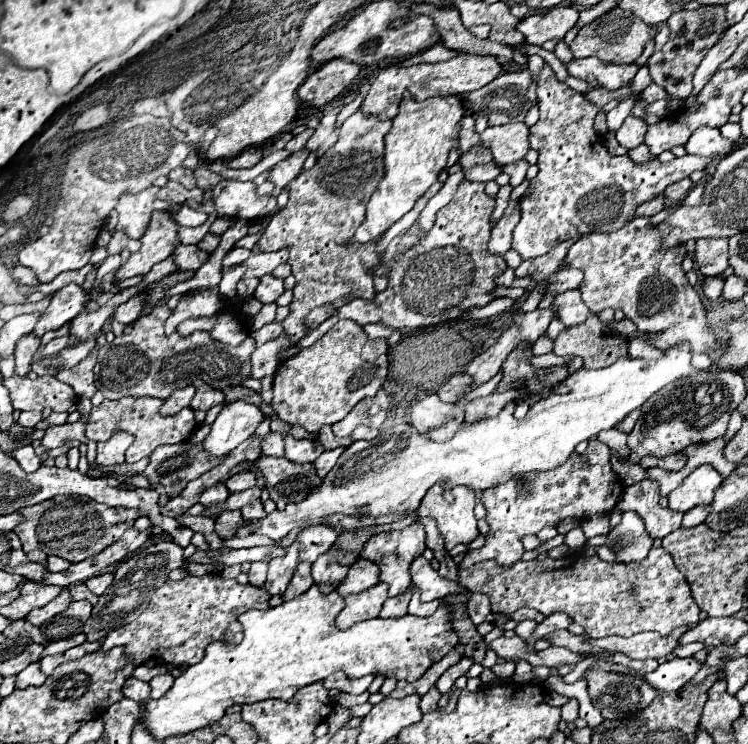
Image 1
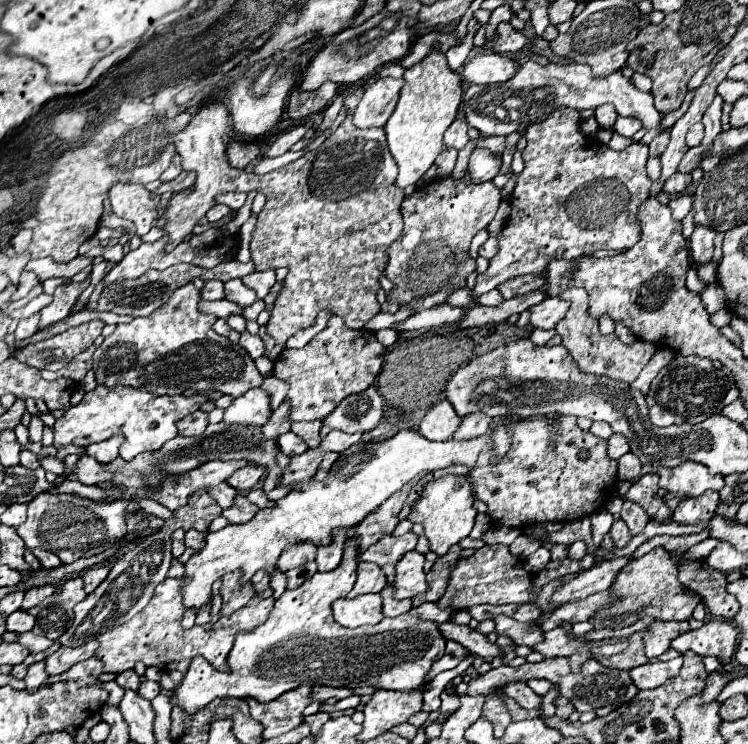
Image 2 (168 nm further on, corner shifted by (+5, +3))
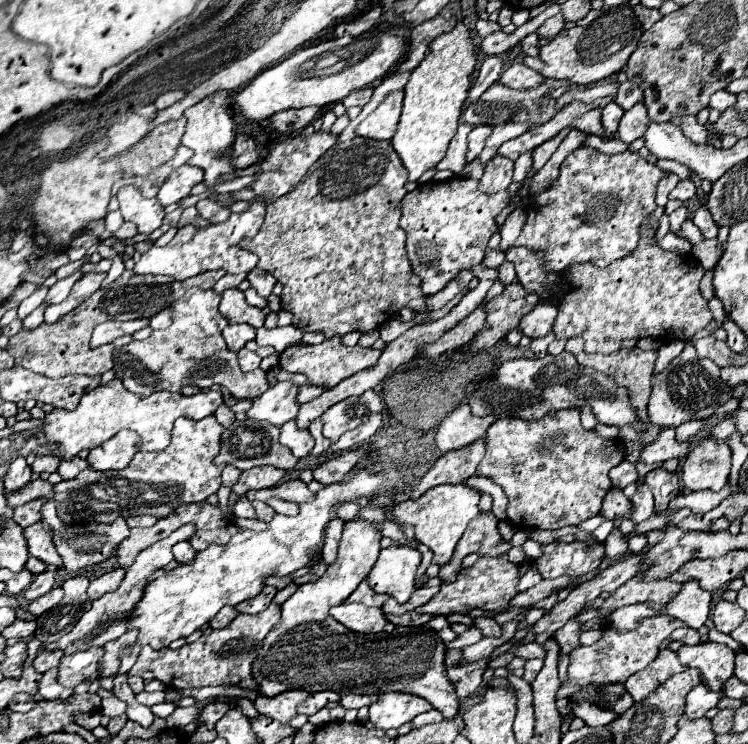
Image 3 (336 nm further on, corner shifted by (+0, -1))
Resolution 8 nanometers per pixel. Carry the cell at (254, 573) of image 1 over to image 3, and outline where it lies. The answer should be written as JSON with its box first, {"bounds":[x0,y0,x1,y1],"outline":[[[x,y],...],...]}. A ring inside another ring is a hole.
{"bounds":[208,606,238,628],"outline":[[[224,606],[224,608],[208,622],[208,626],[210,626],[210,628],[224,628],[224,626],[228,626],[236,616],[238,616],[238,612],[236,612],[234,606]]]}

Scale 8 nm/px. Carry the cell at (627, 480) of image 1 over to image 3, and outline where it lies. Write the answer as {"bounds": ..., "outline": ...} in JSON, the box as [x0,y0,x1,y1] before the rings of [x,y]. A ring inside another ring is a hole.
{"bounds":[682,440,732,492],"outline":[[[706,440],[696,444],[692,452],[688,452],[682,468],[682,484],[688,490],[714,490],[718,492],[730,474],[730,458],[732,452],[724,444],[716,444],[714,440]]]}

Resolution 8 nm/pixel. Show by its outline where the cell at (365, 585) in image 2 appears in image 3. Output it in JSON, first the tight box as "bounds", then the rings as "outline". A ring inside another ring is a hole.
{"bounds":[346,580,388,608],"outline":[[[366,580],[360,582],[360,586],[346,598],[346,602],[360,602],[360,604],[364,604],[364,606],[378,606],[378,608],[380,608],[386,600],[388,600],[388,596],[376,594],[376,592],[368,586]]]}

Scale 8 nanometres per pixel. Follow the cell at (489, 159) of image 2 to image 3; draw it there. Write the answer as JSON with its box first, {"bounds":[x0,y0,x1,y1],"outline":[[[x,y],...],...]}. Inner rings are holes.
{"bounds":[478,156,514,194],"outline":[[[494,156],[484,170],[478,190],[484,194],[494,194],[494,192],[506,190],[508,184],[512,182],[512,168],[514,168],[514,162],[510,158]]]}

